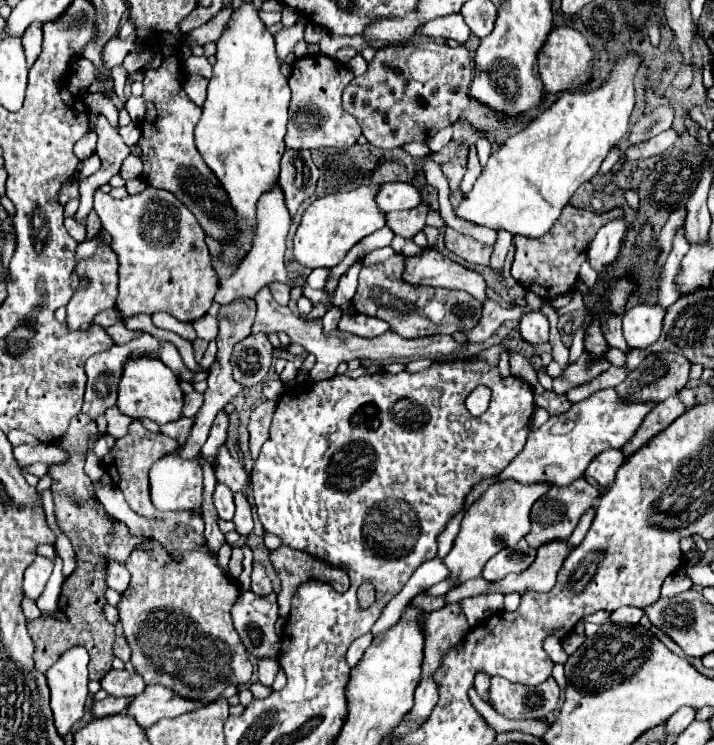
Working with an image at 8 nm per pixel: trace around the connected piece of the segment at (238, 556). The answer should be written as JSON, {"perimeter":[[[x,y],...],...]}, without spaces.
{"perimeter":[[[237,547],[232,549],[231,558],[228,564],[227,573],[232,579],[237,580],[238,576],[240,576],[243,571],[243,553],[241,549],[237,549]]]}

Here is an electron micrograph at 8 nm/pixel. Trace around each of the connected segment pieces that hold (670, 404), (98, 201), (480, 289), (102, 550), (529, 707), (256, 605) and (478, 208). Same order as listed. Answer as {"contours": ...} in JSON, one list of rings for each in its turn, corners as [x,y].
{"contours":[[[[676,396],[660,402],[660,406],[654,406],[648,412],[648,418],[644,418],[644,422],[640,424],[640,430],[636,430],[636,434],[632,436],[632,442],[628,442],[628,446],[622,448],[624,460],[628,460],[636,450],[644,448],[648,440],[652,440],[656,434],[666,430],[684,412],[686,412],[686,406]]],[[[100,188],[94,192],[94,210],[102,220],[102,226],[112,236],[112,250],[118,256],[120,268],[120,284],[118,284],[118,300],[116,308],[126,316],[132,314],[154,314],[168,312],[182,322],[194,322],[202,318],[218,290],[218,276],[212,270],[208,246],[204,242],[206,234],[196,222],[194,214],[170,192],[158,188],[146,188],[136,196],[128,196],[124,200],[116,200],[110,194],[104,194]]],[[[424,250],[418,256],[408,258],[404,280],[416,286],[440,286],[452,290],[464,290],[472,294],[478,302],[486,302],[486,280],[480,272],[464,268],[462,264],[442,256],[434,250]]],[[[78,414],[70,422],[68,432],[58,442],[58,448],[62,448],[68,456],[64,464],[52,464],[48,468],[48,474],[52,478],[52,496],[54,496],[54,508],[56,508],[56,520],[58,526],[68,534],[74,550],[76,560],[80,562],[78,568],[64,580],[62,594],[58,600],[60,610],[66,614],[67,621],[59,621],[49,615],[40,617],[28,622],[27,629],[32,642],[34,642],[34,666],[38,672],[46,672],[58,656],[68,650],[68,646],[84,646],[90,654],[90,680],[102,680],[106,672],[112,670],[112,644],[114,644],[114,626],[104,618],[102,606],[106,604],[104,590],[106,590],[106,576],[104,566],[106,560],[112,558],[120,564],[124,564],[138,544],[146,544],[148,540],[130,538],[124,524],[114,524],[106,518],[104,506],[92,496],[92,480],[84,478],[84,462],[86,462],[86,448],[92,436],[98,436],[98,426],[92,418],[86,414]]],[[[494,676],[490,686],[490,700],[494,710],[512,720],[550,716],[558,704],[558,696],[560,688],[554,678],[542,682],[540,686],[526,686]]],[[[252,590],[242,592],[232,608],[234,628],[242,644],[254,658],[276,658],[280,654],[280,636],[274,630],[278,620],[278,594],[258,596]]],[[[622,50],[622,56],[614,60],[600,88],[576,94],[564,92],[522,132],[510,136],[490,156],[486,170],[456,208],[456,214],[494,230],[504,228],[512,234],[530,238],[544,236],[576,188],[600,170],[610,148],[626,136],[630,114],[636,104],[634,78],[640,64],[640,52]]]]}

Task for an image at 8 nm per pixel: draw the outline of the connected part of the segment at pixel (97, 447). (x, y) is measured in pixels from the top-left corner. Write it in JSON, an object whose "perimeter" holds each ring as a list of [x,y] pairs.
{"perimeter":[[[106,434],[106,436],[102,436],[102,438],[94,444],[94,454],[96,454],[96,458],[98,458],[98,460],[102,460],[102,458],[110,452],[110,448],[112,448],[112,446],[114,446],[114,438],[112,438],[112,436],[108,436],[108,434]]]}

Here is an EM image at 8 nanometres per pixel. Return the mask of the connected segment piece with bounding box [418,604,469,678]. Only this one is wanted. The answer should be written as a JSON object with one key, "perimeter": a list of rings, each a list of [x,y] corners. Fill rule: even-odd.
{"perimeter":[[[450,604],[428,614],[420,614],[418,624],[422,626],[424,632],[422,678],[430,678],[436,666],[440,666],[440,654],[446,652],[450,646],[454,646],[456,642],[462,642],[469,625],[458,604]]]}

